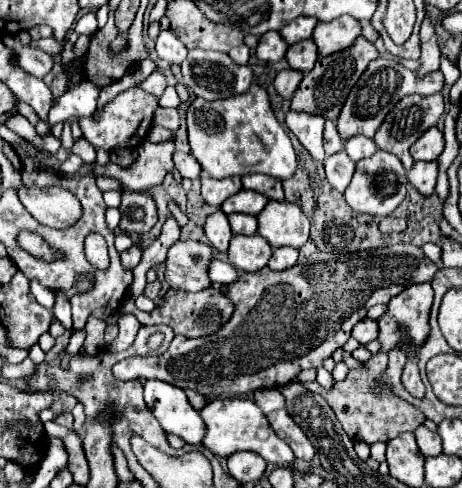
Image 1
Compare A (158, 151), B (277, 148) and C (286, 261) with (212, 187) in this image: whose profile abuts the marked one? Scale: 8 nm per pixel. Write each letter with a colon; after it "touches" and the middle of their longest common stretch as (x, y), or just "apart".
A: apart
B: touches (220, 178)
C: apart

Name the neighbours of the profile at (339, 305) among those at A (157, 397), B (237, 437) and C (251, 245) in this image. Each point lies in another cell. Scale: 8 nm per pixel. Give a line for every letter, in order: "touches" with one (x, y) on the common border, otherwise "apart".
A: touches (165, 381)
B: touches (229, 396)
C: touches (255, 271)

